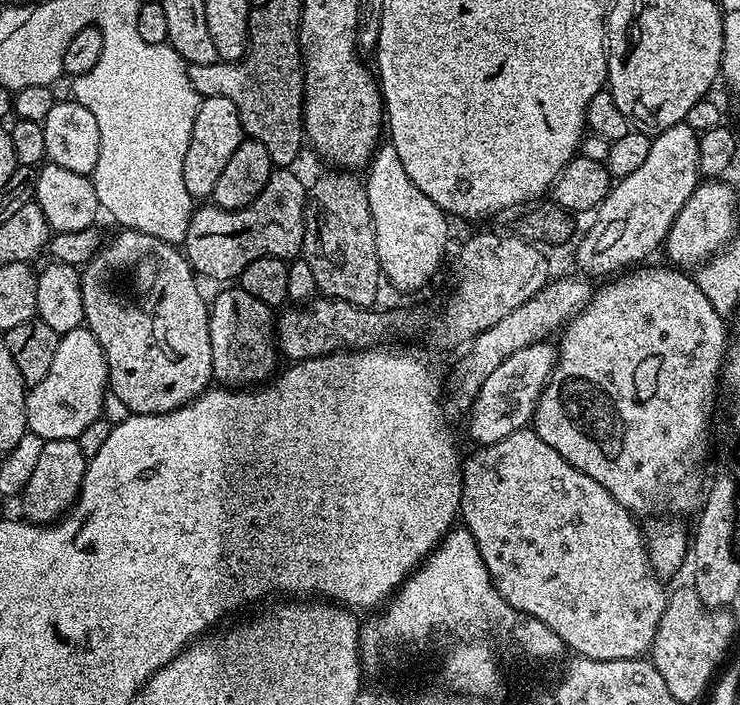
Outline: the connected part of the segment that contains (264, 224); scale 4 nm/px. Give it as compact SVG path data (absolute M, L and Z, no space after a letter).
M276 170L253 204L228 212L224 208L197 207L188 219L182 251L193 273L220 282L235 281L254 258L273 256L288 262L304 250L304 205L306 184L292 170Z

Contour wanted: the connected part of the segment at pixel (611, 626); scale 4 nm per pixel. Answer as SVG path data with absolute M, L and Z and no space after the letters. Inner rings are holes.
M531 427L520 428L514 434L502 438L502 442L486 444L475 449L476 453L472 457L463 461L460 477L462 478L462 498L460 499L460 511L462 513L463 527L468 529L468 533L474 538L478 546L478 554L482 554L482 562L492 579L492 585L506 598L506 602L518 612L525 612L527 616L538 618L558 638L562 638L565 649L571 650L576 656L585 656L591 660L634 660L647 653L654 642L654 634L658 630L658 622L664 613L664 607L668 604L669 593L664 592L661 577L654 571L646 547L645 537L640 536L640 532L632 521L633 516L629 509L618 503L616 499L594 478L582 474L554 446L546 446L542 438Z

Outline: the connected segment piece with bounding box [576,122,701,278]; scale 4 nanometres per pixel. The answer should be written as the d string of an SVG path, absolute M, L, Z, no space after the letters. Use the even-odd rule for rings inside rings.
M688 122L675 124L665 132L655 133L650 140L646 162L629 176L613 183L612 191L595 209L596 221L576 248L577 266L589 272L584 274L608 278L647 261L644 259L651 252L661 251L674 218L678 218L701 179L700 138L697 129L690 125Z

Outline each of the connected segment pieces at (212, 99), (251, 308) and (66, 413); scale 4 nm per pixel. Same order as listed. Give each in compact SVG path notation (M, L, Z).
M205 96L200 101L194 114L194 124L190 130L190 140L186 146L184 165L182 166L182 182L191 194L193 201L200 202L203 198L211 197L214 182L218 182L218 174L222 174L222 166L238 150L245 139L244 127L238 114L238 106L230 102L230 98L221 96Z
M239 286L221 288L224 289L213 300L211 297L208 318L212 380L220 386L248 386L251 380L267 381L277 371L278 341L274 335L273 309Z
M86 326L63 333L46 376L25 395L29 433L44 440L79 439L90 422L101 417L108 389L108 363L95 334Z

